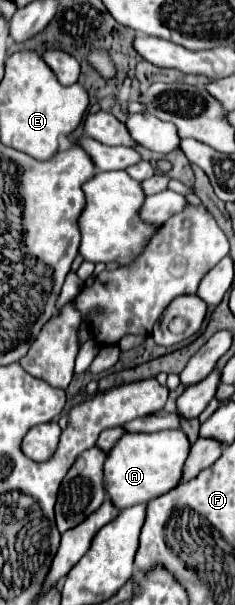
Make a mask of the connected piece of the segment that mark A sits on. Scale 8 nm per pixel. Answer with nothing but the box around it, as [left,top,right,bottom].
[104,430,190,508]

